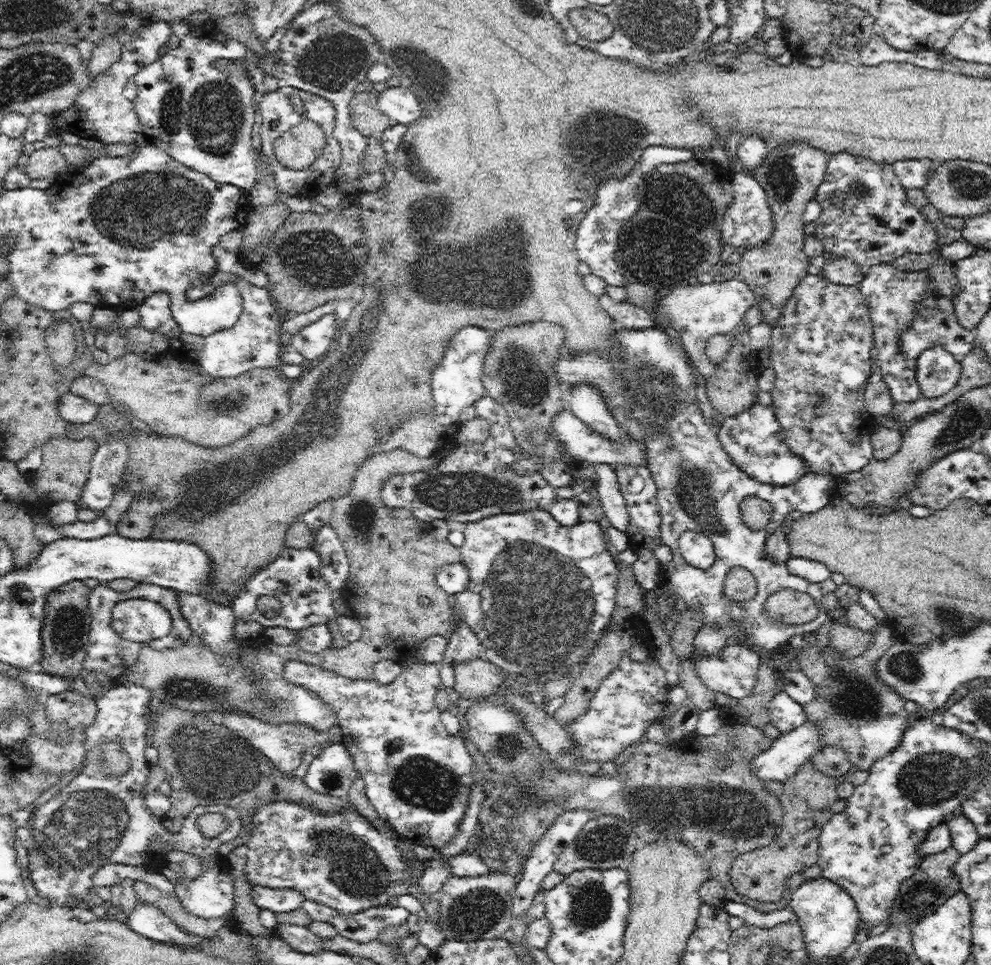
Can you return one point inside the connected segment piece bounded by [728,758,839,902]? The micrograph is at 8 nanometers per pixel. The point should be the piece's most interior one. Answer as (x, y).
(761, 875)

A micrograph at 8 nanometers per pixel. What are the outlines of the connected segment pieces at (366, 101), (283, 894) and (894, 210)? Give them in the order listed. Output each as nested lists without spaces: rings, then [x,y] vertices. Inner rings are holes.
[[[379,88],[353,96],[349,106],[352,126],[365,137],[385,131],[393,121],[378,108]]]
[[[253,885],[251,895],[254,904],[261,910],[268,909],[278,914],[297,910],[305,899],[301,892],[294,889],[268,888],[260,885]]]
[[[846,152],[829,156],[825,179],[816,191],[815,199],[822,209],[815,222],[815,234],[827,255],[847,256],[859,267],[866,268],[893,262],[906,252],[922,254],[936,248],[935,223],[928,221],[910,203],[893,164],[874,162]],[[837,190],[847,194],[841,208],[828,199],[830,193]]]

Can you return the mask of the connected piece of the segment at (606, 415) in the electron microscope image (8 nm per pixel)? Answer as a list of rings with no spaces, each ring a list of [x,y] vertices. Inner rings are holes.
[[[590,384],[574,385],[571,389],[571,411],[589,428],[612,440],[620,442],[619,424],[612,417],[610,409],[598,387]]]

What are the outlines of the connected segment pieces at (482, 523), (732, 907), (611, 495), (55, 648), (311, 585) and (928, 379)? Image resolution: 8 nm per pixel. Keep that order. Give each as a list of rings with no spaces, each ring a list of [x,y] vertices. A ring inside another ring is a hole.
[[[534,509],[515,512],[514,514],[497,514],[481,518],[476,522],[467,522],[462,525],[462,531],[465,541],[459,548],[462,557],[461,562],[467,566],[470,582],[461,593],[454,595],[454,608],[458,610],[460,620],[463,620],[476,633],[478,640],[482,643],[484,657],[503,671],[511,673],[513,679],[522,679],[521,683],[525,685],[526,690],[528,688],[541,688],[546,679],[562,679],[564,675],[569,674],[569,670],[574,664],[585,663],[589,658],[588,656],[593,653],[593,648],[597,645],[602,630],[610,622],[614,602],[618,595],[617,583],[620,578],[615,552],[609,546],[605,531],[600,528],[600,524],[588,521],[565,527],[556,521],[549,510]]]
[[[730,900],[723,908],[729,916],[736,916],[742,918],[745,924],[752,925],[758,928],[770,929],[780,923],[798,923],[796,913],[792,911],[791,906],[784,908],[784,910],[774,910],[770,914],[758,911],[748,904]]]
[[[594,463],[596,489],[599,501],[605,516],[608,517],[612,526],[626,532],[629,514],[625,505],[625,498],[618,489],[618,477],[616,471],[608,463]]]
[[[73,580],[60,588],[56,588],[46,596],[41,630],[43,645],[40,662],[44,668],[44,673],[68,677],[79,675],[81,672],[93,619],[89,609],[90,590],[91,588],[82,581]]]
[[[285,546],[274,562],[270,562],[266,568],[260,568],[259,572],[253,573],[246,588],[233,597],[230,606],[235,617],[244,622],[256,621],[262,628],[283,626],[296,631],[315,624],[327,624],[337,615],[332,605],[336,596],[330,590],[328,583],[322,579],[320,565],[319,554],[314,548],[297,549]],[[260,596],[274,596],[276,600],[280,600],[282,604],[280,612],[273,618],[264,616],[258,608]]]
[[[943,346],[920,352],[915,368],[921,386],[921,397],[938,398],[952,390],[958,382],[962,366]]]

